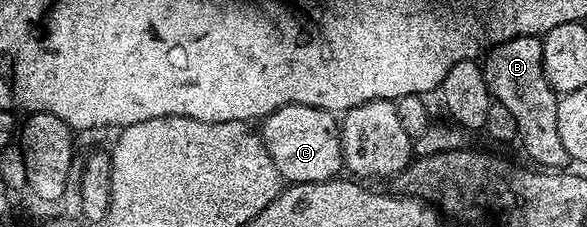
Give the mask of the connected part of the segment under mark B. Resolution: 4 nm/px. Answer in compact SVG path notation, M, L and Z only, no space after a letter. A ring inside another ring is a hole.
M535 35L515 37L501 43L487 52L483 59L485 81L494 100L507 105L507 110L515 116L519 143L534 159L532 162L543 169L561 169L570 162L563 140L559 138L559 96L545 76L543 45Z

